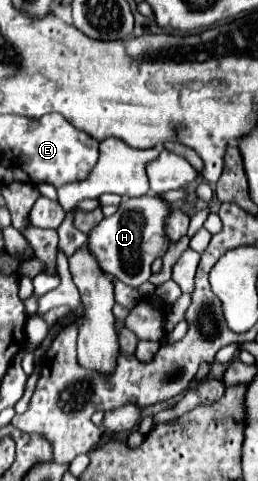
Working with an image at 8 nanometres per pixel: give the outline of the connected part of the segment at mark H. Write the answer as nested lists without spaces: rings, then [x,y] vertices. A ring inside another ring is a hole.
[[[142,195],[142,197],[122,197],[118,211],[110,217],[104,217],[88,235],[88,247],[96,255],[100,267],[112,277],[120,279],[130,287],[140,287],[150,279],[150,265],[154,259],[164,257],[166,249],[178,241],[188,229],[190,217],[184,215],[178,207],[172,213],[172,205],[160,195]],[[174,215],[172,219],[168,219]],[[168,219],[168,233],[166,233]]]

